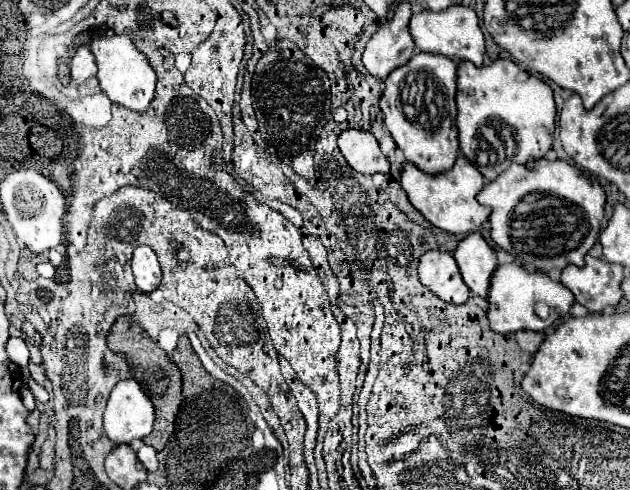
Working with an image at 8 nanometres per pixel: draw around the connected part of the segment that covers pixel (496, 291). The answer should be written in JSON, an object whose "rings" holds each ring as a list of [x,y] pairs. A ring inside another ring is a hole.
{"rings":[[[500,265],[492,275],[490,293],[488,293],[488,319],[490,327],[496,333],[516,333],[522,329],[530,331],[546,331],[556,321],[570,315],[570,307],[574,305],[574,295],[558,281],[552,281],[546,273],[528,273],[520,265]]]}

